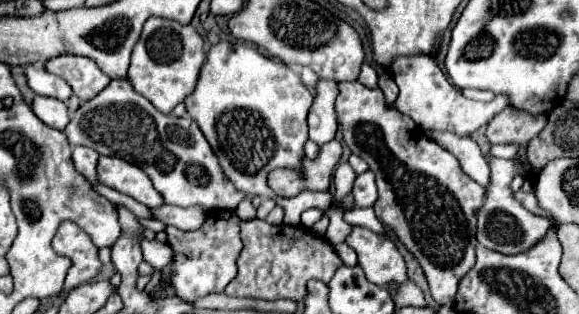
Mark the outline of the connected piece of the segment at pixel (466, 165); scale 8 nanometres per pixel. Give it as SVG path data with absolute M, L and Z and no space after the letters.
M428 131L428 137L438 145L442 145L444 149L448 149L452 155L456 155L466 175L472 175L472 179L476 179L480 185L490 183L488 161L484 159L480 147L470 137L458 137L452 133L438 133L438 131Z

